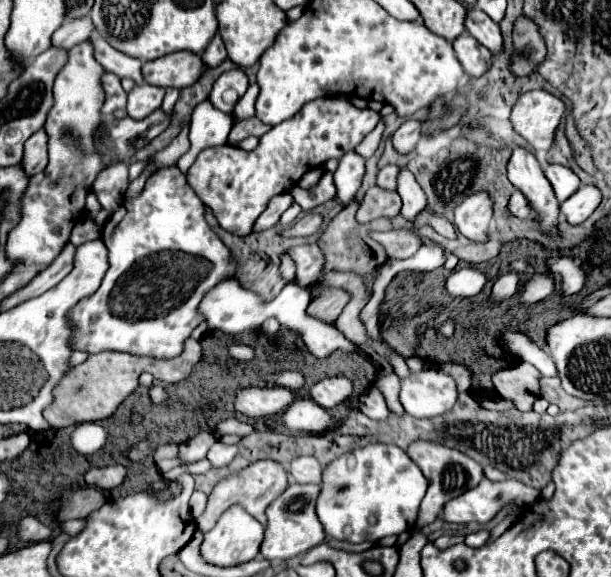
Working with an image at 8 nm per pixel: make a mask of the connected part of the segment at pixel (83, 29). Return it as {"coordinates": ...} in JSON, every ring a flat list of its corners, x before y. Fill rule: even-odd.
{"coordinates":[[76,18,76,20,66,20,52,36,54,46,64,46,72,48,80,42,84,42,90,34,94,32,94,24,90,18]]}

